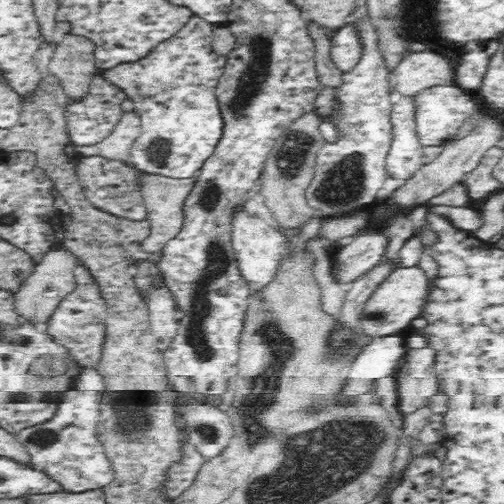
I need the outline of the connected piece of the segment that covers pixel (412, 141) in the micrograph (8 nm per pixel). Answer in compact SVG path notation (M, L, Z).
M402 97L393 105L390 114L392 138L386 156L387 177L408 180L421 168L424 151L420 144L412 116L412 99Z

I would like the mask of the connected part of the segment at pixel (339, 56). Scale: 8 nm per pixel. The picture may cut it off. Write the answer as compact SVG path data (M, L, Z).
M352 25L335 30L330 40L330 60L342 74L350 72L360 60L360 42Z

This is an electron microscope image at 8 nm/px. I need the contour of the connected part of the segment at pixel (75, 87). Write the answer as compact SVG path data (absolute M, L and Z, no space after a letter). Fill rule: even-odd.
M65 36L54 46L47 73L61 82L71 102L83 103L92 90L93 78L100 74L94 64L94 51L92 41L78 36Z

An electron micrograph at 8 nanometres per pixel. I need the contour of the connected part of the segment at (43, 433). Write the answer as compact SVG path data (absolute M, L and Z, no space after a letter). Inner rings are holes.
M84 370L76 382L76 390L64 394L52 418L25 428L15 436L17 442L30 453L37 470L57 480L64 490L71 493L100 490L115 479L113 466L97 432L104 390L103 379L99 374L95 370Z

